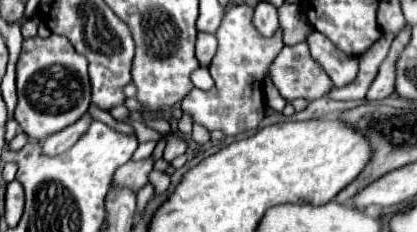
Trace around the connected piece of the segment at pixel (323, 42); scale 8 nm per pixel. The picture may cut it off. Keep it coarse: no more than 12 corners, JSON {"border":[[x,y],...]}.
{"border":[[319,32],[307,38],[311,56],[337,88],[355,80],[357,56],[345,56]]}

